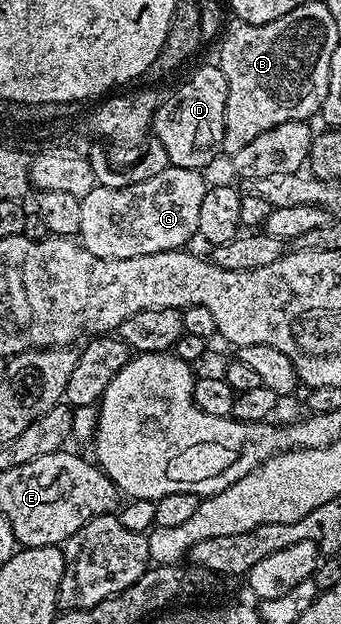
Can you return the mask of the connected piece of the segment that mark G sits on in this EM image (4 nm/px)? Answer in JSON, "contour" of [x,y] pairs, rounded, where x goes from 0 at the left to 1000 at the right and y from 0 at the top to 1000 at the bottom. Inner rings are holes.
{"contour":[[[496,266],[396,296],[358,296],[352,301],[284,298],[261,304],[238,317],[238,369],[226,380],[261,407],[284,413],[402,413],[425,407],[472,407],[475,404],[519,404],[551,396],[560,383],[575,383],[584,364],[578,354],[589,343],[589,324],[613,300],[610,290],[595,290],[598,277],[566,269],[519,269]]]}

